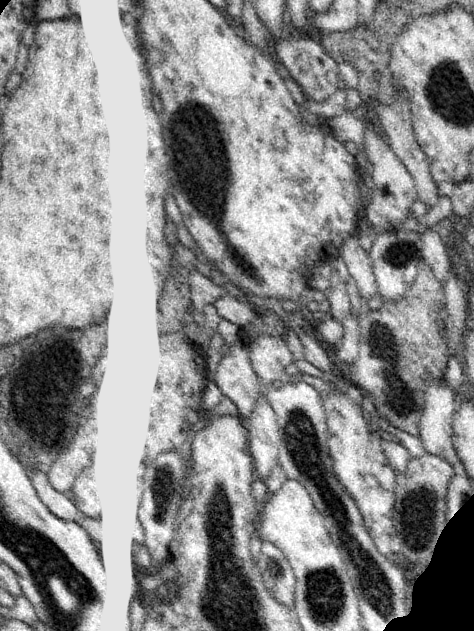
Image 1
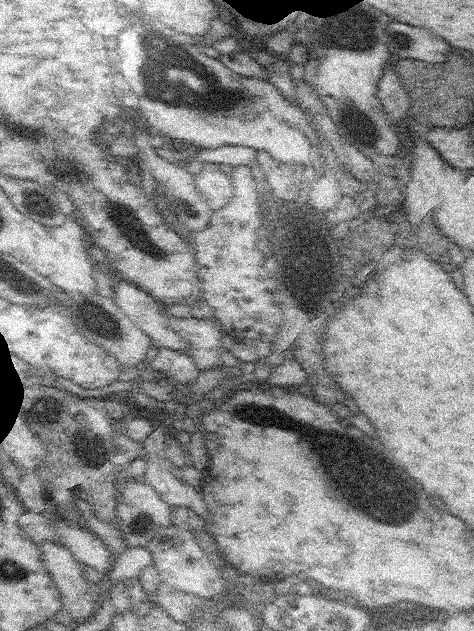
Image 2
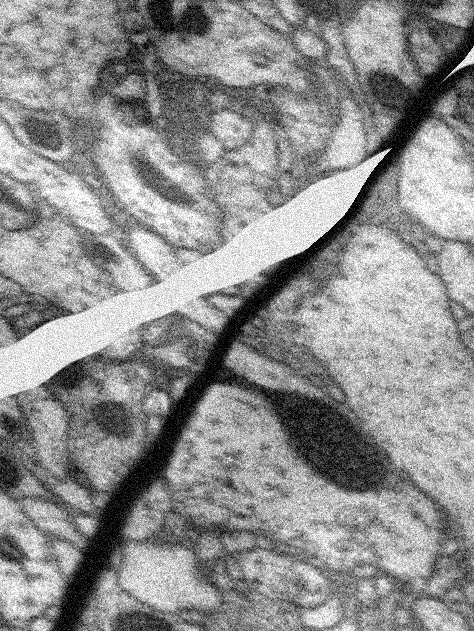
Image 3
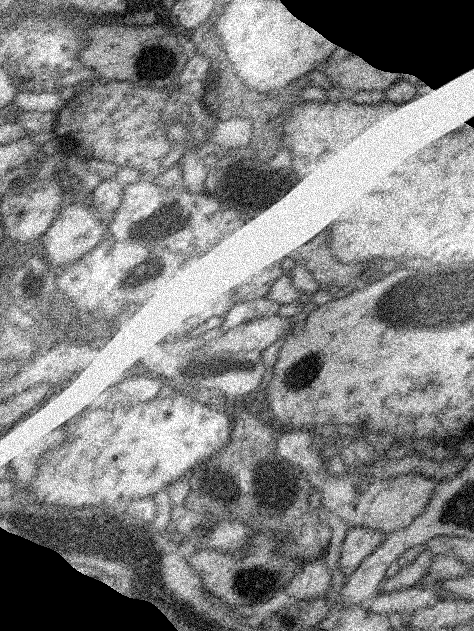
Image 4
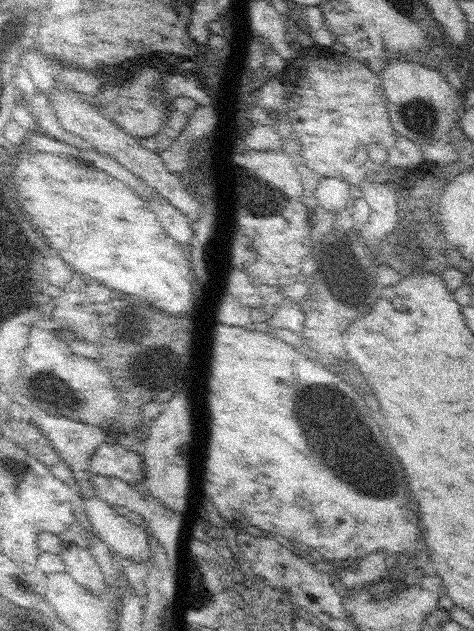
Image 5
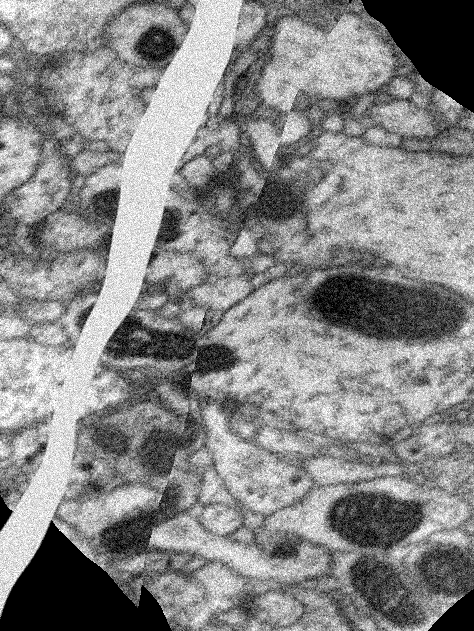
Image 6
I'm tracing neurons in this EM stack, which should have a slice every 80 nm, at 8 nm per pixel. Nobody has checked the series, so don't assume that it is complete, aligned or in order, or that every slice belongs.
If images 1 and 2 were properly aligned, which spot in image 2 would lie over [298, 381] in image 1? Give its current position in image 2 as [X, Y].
[139, 366]

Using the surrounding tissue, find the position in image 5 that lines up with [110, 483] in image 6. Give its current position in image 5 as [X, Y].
[91, 350]

